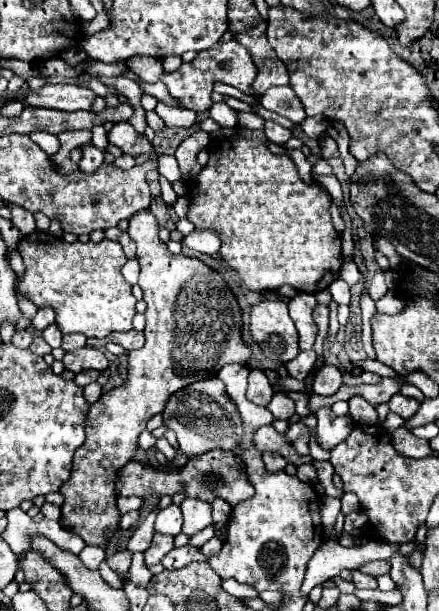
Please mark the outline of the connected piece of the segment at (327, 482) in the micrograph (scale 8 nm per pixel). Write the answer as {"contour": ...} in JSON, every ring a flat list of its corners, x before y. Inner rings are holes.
{"contour":[[313,462,313,466,315,466,317,472,319,472,319,482,321,482,321,486,325,488,325,494,327,494,327,496,333,496,333,498,341,498,345,492,333,486,333,474,335,474,333,466,331,466,329,462]]}

